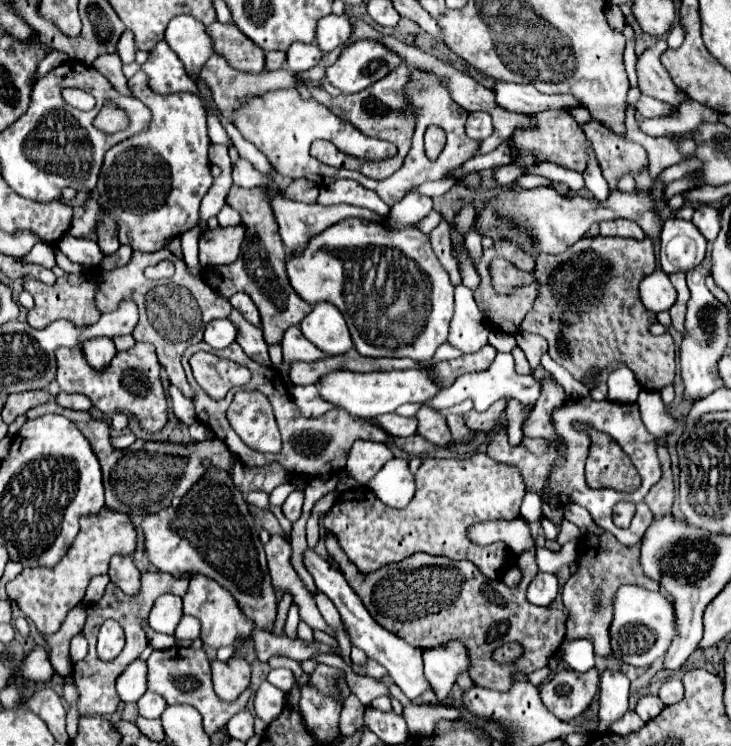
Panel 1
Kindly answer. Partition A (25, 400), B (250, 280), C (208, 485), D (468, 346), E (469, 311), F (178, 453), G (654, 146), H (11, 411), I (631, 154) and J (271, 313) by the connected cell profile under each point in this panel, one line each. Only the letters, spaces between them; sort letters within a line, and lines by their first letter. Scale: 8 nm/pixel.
A H
B J
C
D E
F
G
I

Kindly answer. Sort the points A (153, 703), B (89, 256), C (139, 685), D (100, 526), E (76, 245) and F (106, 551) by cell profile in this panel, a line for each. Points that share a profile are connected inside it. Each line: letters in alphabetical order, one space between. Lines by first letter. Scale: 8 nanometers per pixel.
A
B E
C
D F

